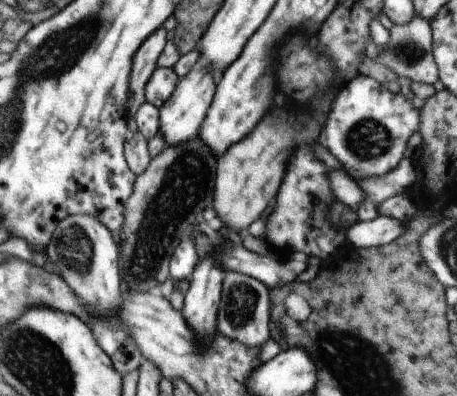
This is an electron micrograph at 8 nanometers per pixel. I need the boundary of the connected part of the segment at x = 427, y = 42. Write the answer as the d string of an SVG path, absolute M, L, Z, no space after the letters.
M414 17L404 26L393 25L390 28L390 40L384 46L377 46L377 62L393 70L397 76L432 86L439 79L438 66L432 54L431 21Z

